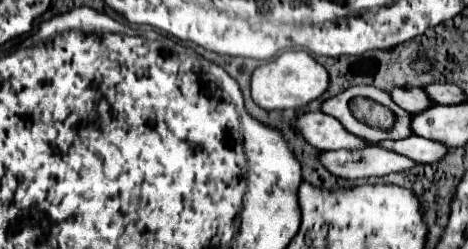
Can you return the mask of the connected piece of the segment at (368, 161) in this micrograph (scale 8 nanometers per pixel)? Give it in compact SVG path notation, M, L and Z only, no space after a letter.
M366 147L360 151L320 151L320 163L326 171L342 179L362 179L362 177L376 177L388 175L394 171L406 171L414 167L410 159L384 151L380 147Z

